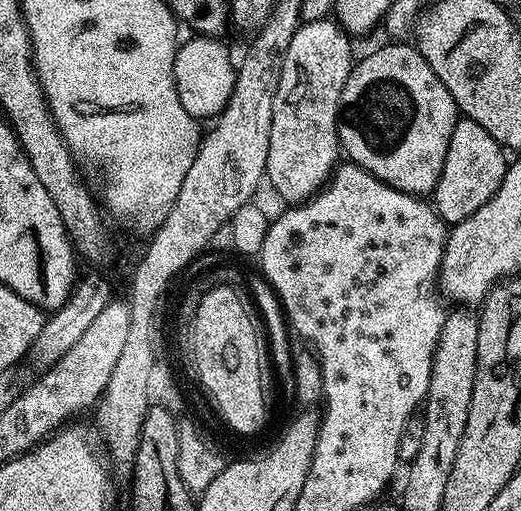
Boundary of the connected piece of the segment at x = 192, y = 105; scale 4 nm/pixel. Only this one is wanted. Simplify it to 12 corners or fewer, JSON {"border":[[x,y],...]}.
{"border":[[221,39],[183,41],[173,76],[184,110],[216,118],[237,69]]}

